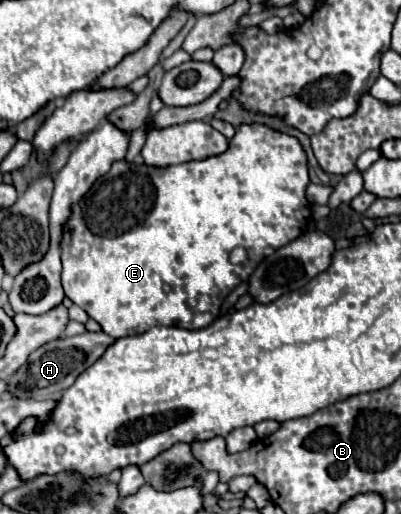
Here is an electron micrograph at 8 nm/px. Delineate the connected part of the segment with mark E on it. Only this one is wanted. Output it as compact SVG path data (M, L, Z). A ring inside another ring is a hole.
M242 125L234 139L230 141L230 147L220 159L204 159L204 161L192 161L192 163L180 163L172 165L166 169L156 169L148 165L134 165L128 161L116 161L112 169L100 177L88 195L80 203L72 207L72 217L64 227L64 239L62 239L62 285L66 297L82 307L94 321L100 323L102 331L110 337L124 337L126 333L140 333L146 331L148 327L160 323L168 323L174 327L188 327L188 329L200 329L208 327L212 319L218 317L222 301L230 295L234 287L238 287L242 281L248 279L248 275L256 269L260 259L272 255L272 251L288 245L292 239L300 237L310 219L312 219L312 209L310 203L306 201L306 187L308 187L308 165L306 165L306 153L302 151L300 143L294 137L288 137L280 131L274 131L266 125ZM234 247L244 247L248 253L248 259L242 265L232 265L230 263L230 253Z

